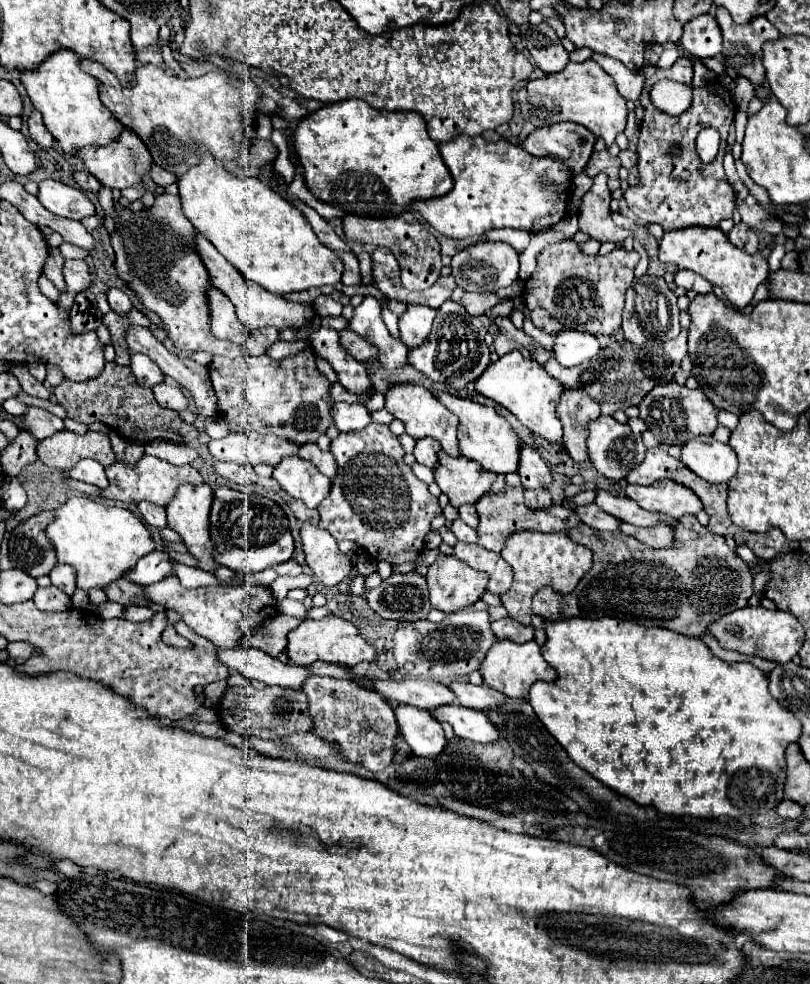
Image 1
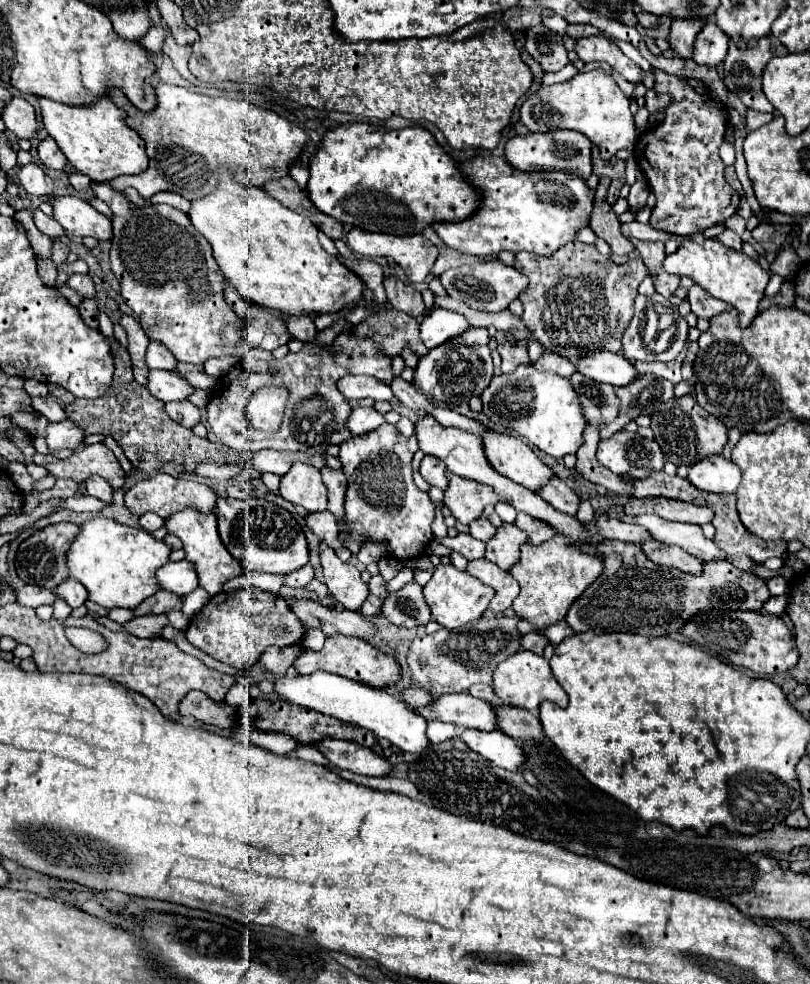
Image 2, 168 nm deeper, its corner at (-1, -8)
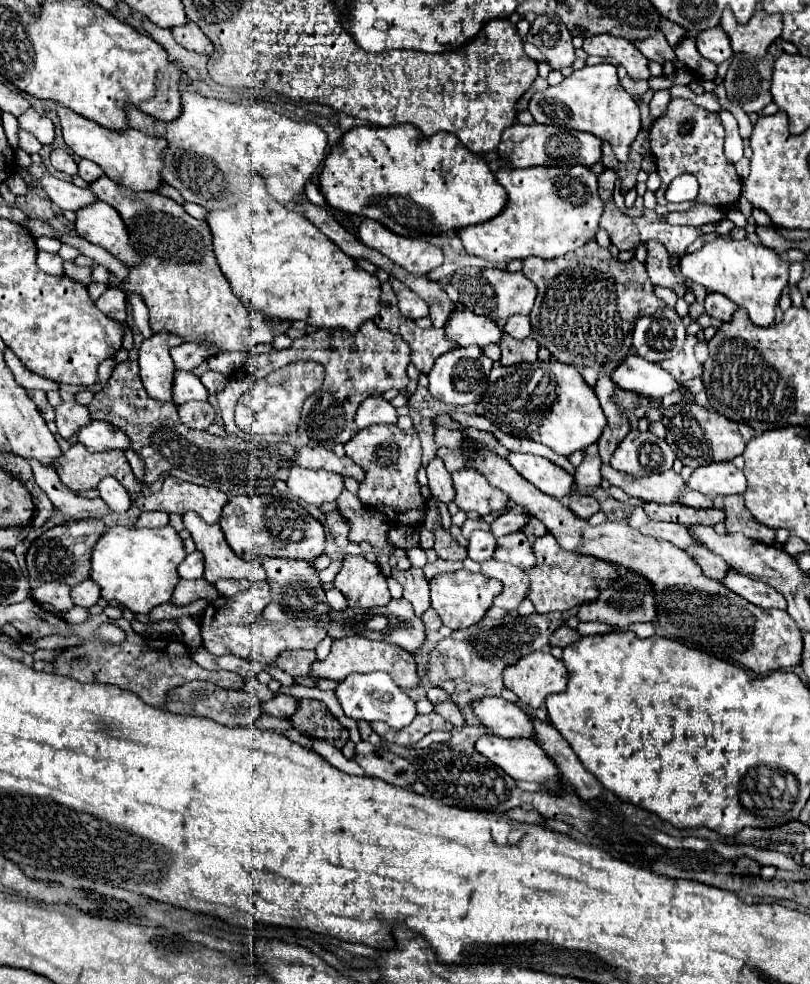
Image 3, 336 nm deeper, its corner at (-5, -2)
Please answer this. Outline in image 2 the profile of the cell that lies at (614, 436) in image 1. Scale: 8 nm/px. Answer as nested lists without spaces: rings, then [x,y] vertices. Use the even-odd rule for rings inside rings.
[[[629,430],[617,432],[609,440],[599,442],[599,462],[619,476],[643,480],[653,472],[661,472],[665,456],[655,440],[647,440]]]

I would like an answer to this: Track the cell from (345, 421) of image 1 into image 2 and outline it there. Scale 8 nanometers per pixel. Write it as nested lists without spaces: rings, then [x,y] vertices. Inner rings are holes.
[[[353,408],[347,426],[353,436],[361,436],[369,430],[379,428],[383,422],[385,422],[383,414],[379,414],[375,408]]]

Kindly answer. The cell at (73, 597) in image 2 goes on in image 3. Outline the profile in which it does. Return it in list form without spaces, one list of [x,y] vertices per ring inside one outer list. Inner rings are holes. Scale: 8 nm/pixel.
[[[85,580],[85,582],[79,582],[77,586],[71,588],[71,598],[73,598],[73,604],[77,606],[83,606],[83,608],[89,608],[93,606],[97,600],[99,600],[99,586],[93,582],[93,580]]]

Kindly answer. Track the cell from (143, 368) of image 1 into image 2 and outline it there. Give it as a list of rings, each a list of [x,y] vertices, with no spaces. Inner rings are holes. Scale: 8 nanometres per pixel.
[[[151,370],[147,388],[155,398],[163,402],[181,402],[195,392],[195,388],[175,370]]]

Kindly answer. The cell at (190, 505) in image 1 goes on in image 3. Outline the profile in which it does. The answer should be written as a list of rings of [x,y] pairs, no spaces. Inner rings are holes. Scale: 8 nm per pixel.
[[[185,512],[185,514],[183,514],[183,522],[185,522],[185,528],[189,530],[191,538],[195,540],[197,550],[201,550],[201,552],[205,554],[205,580],[207,580],[207,582],[213,584],[213,582],[217,582],[217,580],[221,580],[221,578],[237,578],[237,580],[247,578],[247,580],[251,580],[251,582],[255,582],[255,580],[265,580],[265,568],[263,568],[259,562],[247,562],[247,560],[243,560],[241,556],[237,556],[237,554],[229,548],[223,532],[221,532],[221,528],[219,528],[219,524],[207,524],[205,520],[201,520],[201,518],[199,518],[197,514],[193,514],[193,512]]]

